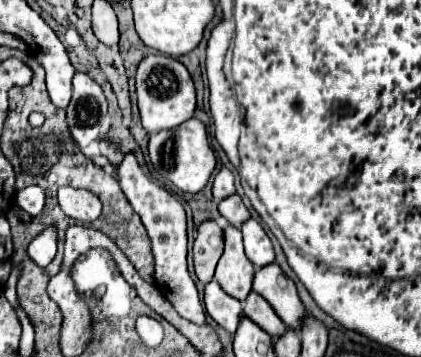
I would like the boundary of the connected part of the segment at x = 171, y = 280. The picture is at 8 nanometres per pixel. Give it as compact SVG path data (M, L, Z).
M127 153L117 165L117 177L134 212L143 219L143 225L147 227L155 255L155 281L159 285L159 291L171 301L181 317L197 325L205 325L205 309L201 305L199 291L187 271L187 221L183 205L165 187L157 185L143 173L133 153Z

